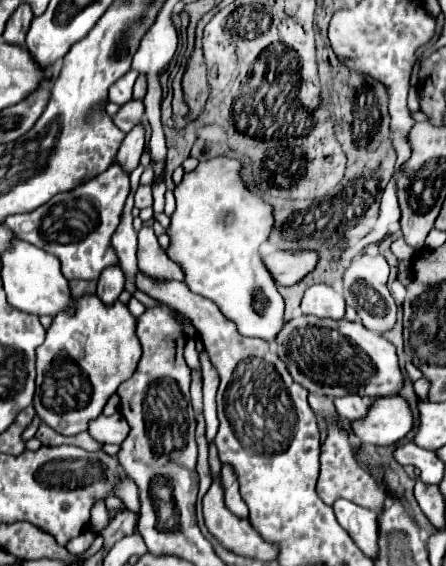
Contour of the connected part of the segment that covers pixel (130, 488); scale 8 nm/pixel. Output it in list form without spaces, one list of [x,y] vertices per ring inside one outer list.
[[[120,476],[118,484],[114,486],[114,496],[118,496],[122,500],[122,504],[132,510],[132,512],[140,512],[140,500],[138,500],[138,488],[136,484],[126,478],[126,476]]]

